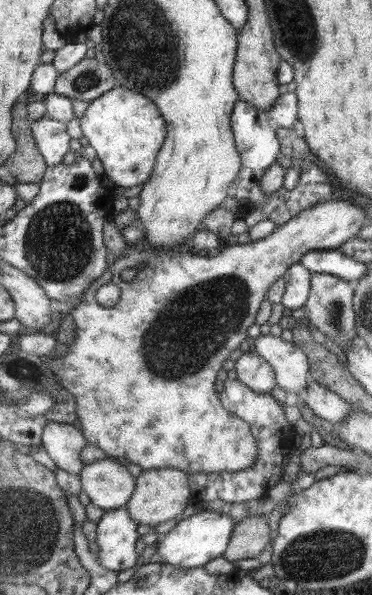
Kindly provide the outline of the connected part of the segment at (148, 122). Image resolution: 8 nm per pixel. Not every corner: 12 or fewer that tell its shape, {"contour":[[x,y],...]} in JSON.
{"contour":[[116,85],[81,133],[112,187],[146,183],[167,134],[150,98]]}

